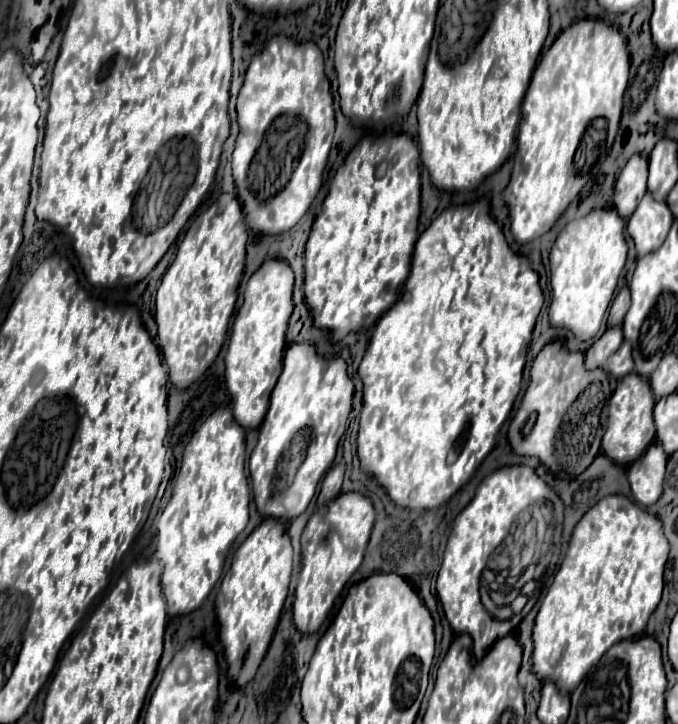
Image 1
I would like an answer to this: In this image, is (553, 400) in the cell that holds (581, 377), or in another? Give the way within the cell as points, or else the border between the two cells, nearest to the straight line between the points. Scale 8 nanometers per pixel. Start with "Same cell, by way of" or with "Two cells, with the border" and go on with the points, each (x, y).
Same cell, by way of (566, 382)

